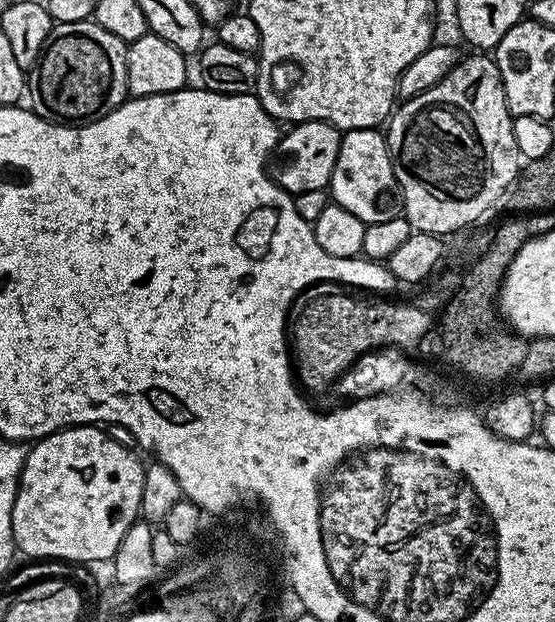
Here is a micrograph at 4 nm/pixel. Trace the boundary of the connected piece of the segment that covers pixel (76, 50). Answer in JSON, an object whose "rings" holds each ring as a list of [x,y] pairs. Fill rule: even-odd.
{"rings":[[[93,19],[55,23],[28,80],[29,107],[37,116],[71,126],[107,116],[113,108],[119,108],[128,96],[127,47],[126,42],[104,30]]]}

